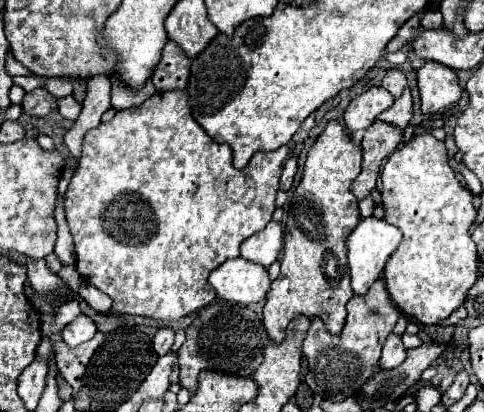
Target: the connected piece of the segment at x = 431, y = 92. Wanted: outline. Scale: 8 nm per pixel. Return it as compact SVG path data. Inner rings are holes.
M424 62L422 68L418 68L418 90L422 100L422 114L426 116L456 104L462 94L456 72L438 62Z

